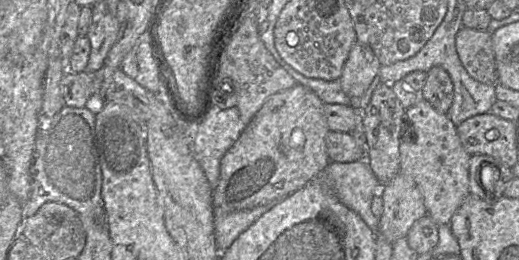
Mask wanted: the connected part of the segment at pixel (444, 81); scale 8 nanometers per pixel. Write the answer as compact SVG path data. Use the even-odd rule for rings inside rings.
M440 66L432 67L419 94L436 111L447 114L453 101L453 84L447 71Z

